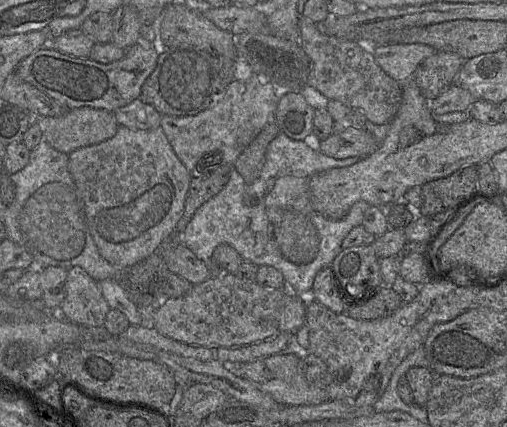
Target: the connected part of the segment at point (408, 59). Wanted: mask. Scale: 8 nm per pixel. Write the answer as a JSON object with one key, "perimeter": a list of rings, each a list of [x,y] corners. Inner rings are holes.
{"perimeter":[[[393,43],[372,48],[378,66],[401,84],[411,80],[418,65],[436,51],[434,47],[422,43]]]}

